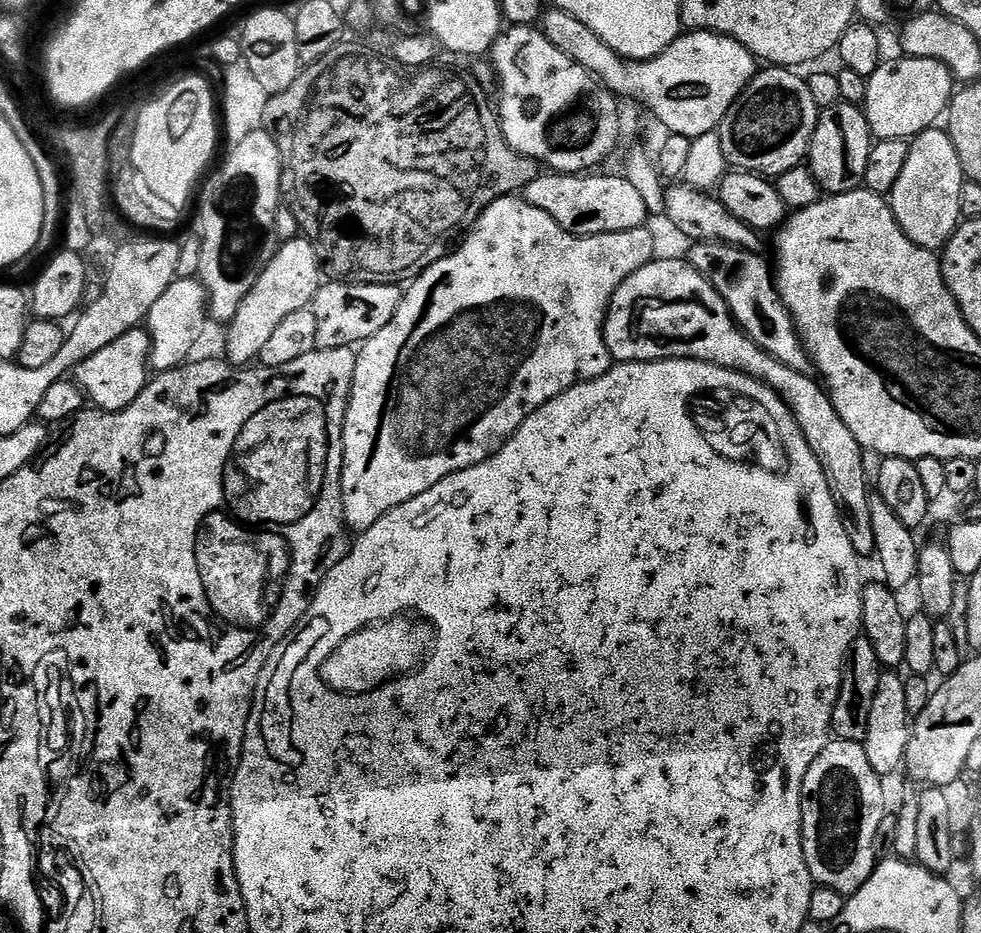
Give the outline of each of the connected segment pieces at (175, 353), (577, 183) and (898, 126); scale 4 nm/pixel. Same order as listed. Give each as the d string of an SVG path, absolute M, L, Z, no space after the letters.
M199 279L182 280L174 283L154 302L146 321L146 331L152 337L151 367L157 373L178 368L193 355L196 343L204 336L204 323L209 323L208 291Z
M541 174L524 188L522 199L530 202L530 206L538 206L538 210L546 210L562 230L575 236L634 230L649 223L648 207L640 201L638 190L634 190L623 175L596 175L600 174Z
M900 56L898 60L885 59L874 70L872 76L867 77L868 85L864 95L863 110L868 119L868 125L876 140L912 140L918 133L933 127L945 115L948 104L952 100L952 93L956 90L956 79L952 71L944 63L936 59L914 59Z

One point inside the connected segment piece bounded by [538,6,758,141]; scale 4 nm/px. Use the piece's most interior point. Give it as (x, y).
(689, 88)

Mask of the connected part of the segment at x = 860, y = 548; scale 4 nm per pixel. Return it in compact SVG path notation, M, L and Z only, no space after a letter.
M654 258L646 266L642 266L642 270L634 270L634 274L630 274L630 278L626 278L622 286L618 286L610 302L608 316L604 320L604 341L613 361L621 364L637 364L638 362L670 359L701 360L735 372L744 372L745 375L762 381L763 384L776 391L791 410L806 438L806 446L814 450L814 458L818 458L822 472L826 474L830 494L834 494L834 506L838 506L842 526L846 526L846 538L850 538L857 556L871 557L876 547L874 546L874 526L870 519L870 502L873 498L873 493L870 491L870 472L868 476L868 468L864 465L866 450L858 442L858 438L854 438L850 426L842 422L825 385L818 380L817 382L811 380L811 375L805 372L790 370L790 366L782 366L778 358L766 354L766 350L759 348L745 332L741 332L736 321L732 319L726 302L718 294L718 290L714 290L711 282L697 268L692 267L683 259L680 259L681 261L660 259Z

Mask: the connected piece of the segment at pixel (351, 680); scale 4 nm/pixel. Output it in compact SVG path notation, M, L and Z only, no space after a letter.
M396 608L396 612L376 616L376 620L367 620L360 628L352 628L352 632L340 636L336 648L316 664L316 680L320 680L320 688L328 696L368 700L368 696L376 696L384 688L420 676L436 660L436 648L440 648L440 624L428 612L420 612L420 608Z

